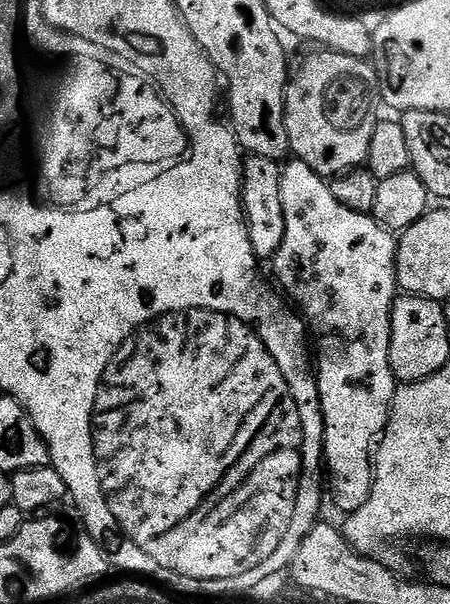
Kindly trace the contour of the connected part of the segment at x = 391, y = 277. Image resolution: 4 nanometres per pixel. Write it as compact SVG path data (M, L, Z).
M290 161L282 167L280 197L284 197L284 241L274 254L272 266L278 278L277 286L304 316L313 338L314 335L318 338L316 378L324 413L322 454L328 472L328 499L343 513L349 513L360 509L360 505L368 501L368 493L372 493L372 448L386 430L390 407L394 403L396 380L388 349L392 305L400 291L396 273L398 239L395 232L385 229L373 214L361 215L352 209L344 209L344 205L332 197L330 183L303 163Z

